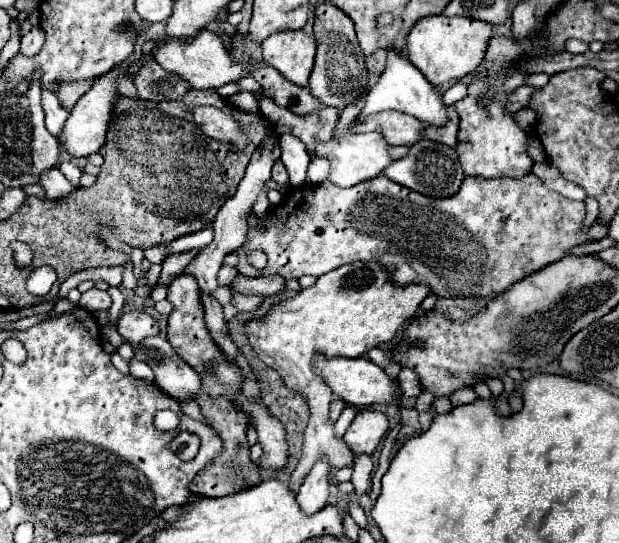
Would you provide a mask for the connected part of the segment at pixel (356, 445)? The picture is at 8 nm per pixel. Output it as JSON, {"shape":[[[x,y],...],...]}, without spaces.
{"shape":[[[364,409],[356,415],[348,431],[344,433],[344,441],[350,445],[354,453],[366,453],[372,455],[378,447],[380,439],[388,431],[388,419],[380,411]]]}

